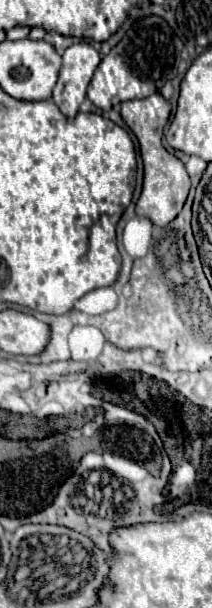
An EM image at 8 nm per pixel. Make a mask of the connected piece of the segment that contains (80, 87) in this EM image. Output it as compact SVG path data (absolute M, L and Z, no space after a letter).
M78 42L66 48L60 76L54 86L54 102L64 116L74 118L78 114L78 108L86 98L88 82L98 64L100 56L88 42Z

